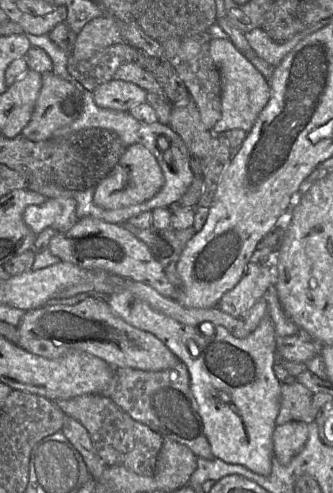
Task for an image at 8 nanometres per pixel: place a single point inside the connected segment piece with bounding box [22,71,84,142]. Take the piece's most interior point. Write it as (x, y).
(60, 102)

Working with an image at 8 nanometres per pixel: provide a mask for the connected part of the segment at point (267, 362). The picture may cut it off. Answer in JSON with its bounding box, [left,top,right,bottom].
[106,290,281,476]

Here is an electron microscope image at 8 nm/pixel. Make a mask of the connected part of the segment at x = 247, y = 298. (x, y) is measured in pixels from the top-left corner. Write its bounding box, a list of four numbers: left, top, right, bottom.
[218,261,273,319]

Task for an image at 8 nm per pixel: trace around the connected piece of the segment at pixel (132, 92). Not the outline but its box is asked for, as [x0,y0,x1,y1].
[93,79,148,112]

